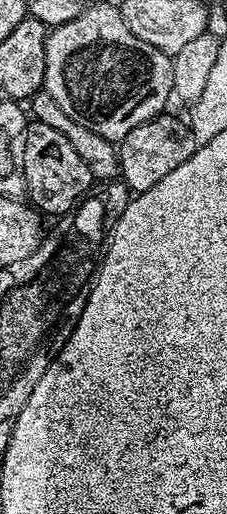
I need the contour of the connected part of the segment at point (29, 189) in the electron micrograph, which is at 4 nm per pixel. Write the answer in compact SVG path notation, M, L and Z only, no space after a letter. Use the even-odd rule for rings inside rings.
M42 122L28 123L23 137L23 186L26 199L48 217L63 216L67 211L68 215L92 191L93 177L89 166L85 166L81 154L73 150L69 138L65 138L61 130L53 130L53 126Z

